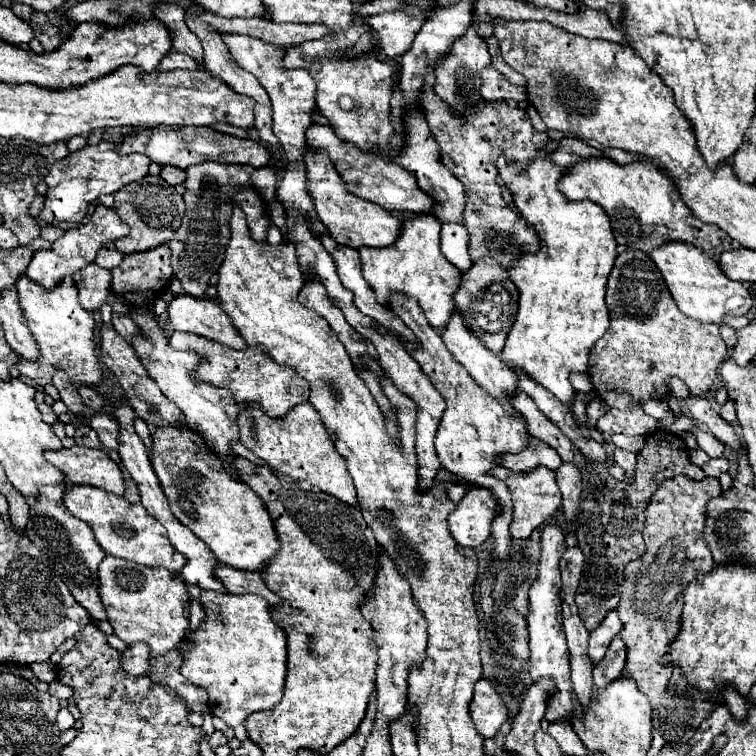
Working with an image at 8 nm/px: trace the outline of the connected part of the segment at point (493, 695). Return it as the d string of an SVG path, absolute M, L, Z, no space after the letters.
M481 678L475 684L475 694L469 706L473 724L483 738L493 738L503 722L509 720L509 712L497 694L491 680Z

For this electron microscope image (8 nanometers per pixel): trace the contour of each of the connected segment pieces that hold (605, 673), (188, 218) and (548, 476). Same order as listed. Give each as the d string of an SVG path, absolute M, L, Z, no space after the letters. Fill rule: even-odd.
M617 636L609 644L605 658L593 668L593 688L603 690L607 688L607 684L613 684L615 680L619 680L623 666L625 666L625 644Z
M197 164L187 168L185 180L185 216L179 232L169 242L171 248L171 266L175 278L183 284L183 290L191 296L203 296L209 278L217 272L219 264L223 262L225 246L229 242L229 218L231 218L231 202L235 200L247 214L247 224L251 228L251 236L255 240L265 240L267 236L267 210L265 202L257 194L255 186L251 184L251 172L255 168L243 164Z
M497 466L491 470L491 474L495 478L501 478L507 484L507 488L511 490L511 498L513 498L511 534L515 538L529 538L533 534L533 530L541 530L555 516L555 512L561 506L561 492L555 482L555 472L551 472L549 468L539 466L531 472L511 472L503 466Z

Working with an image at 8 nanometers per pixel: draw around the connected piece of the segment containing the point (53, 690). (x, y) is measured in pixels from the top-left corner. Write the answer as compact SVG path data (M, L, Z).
M53 680L53 682L49 684L49 690L47 690L47 692L49 692L49 694L53 694L53 696L57 696L57 698L61 698L61 700L71 698L71 694L73 694L73 690L71 690L69 686L61 684L59 680Z

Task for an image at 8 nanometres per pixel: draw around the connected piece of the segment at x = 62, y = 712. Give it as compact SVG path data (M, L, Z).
M59 708L59 712L57 712L57 724L59 724L61 730L67 730L67 728L73 728L75 718L71 716L71 712L67 708Z

